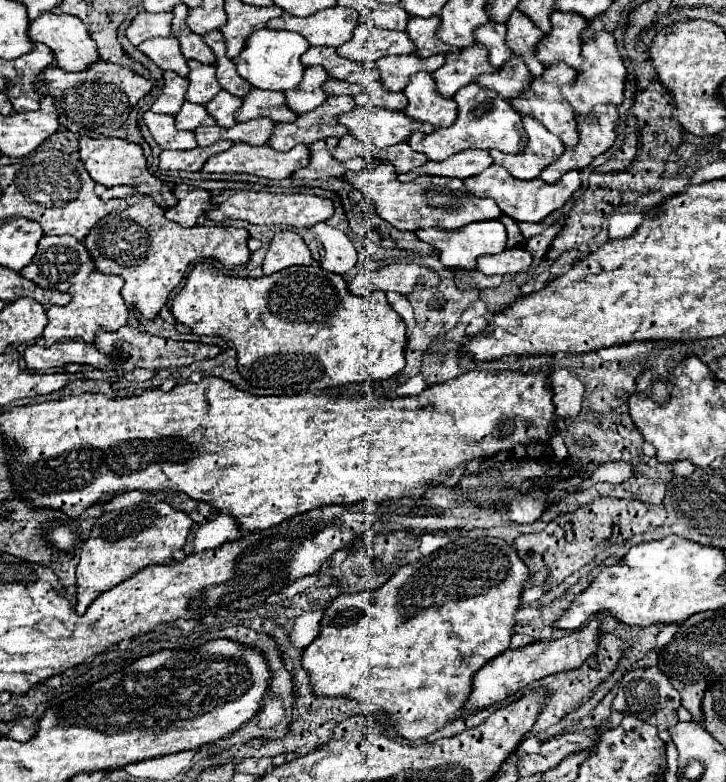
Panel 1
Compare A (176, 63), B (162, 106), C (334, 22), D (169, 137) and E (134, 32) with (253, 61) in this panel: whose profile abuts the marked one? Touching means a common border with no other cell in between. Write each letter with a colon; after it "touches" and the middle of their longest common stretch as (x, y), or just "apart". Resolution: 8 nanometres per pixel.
A: apart
B: apart
C: touches (290, 30)
D: apart
E: apart

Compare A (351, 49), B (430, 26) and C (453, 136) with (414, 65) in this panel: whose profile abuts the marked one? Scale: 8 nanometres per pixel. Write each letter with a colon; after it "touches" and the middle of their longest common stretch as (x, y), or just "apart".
A: touches (392, 54)
B: touches (427, 56)
C: apart

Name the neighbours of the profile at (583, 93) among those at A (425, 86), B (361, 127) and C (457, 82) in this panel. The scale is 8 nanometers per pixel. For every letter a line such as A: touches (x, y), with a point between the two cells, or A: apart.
A: apart
B: apart
C: apart

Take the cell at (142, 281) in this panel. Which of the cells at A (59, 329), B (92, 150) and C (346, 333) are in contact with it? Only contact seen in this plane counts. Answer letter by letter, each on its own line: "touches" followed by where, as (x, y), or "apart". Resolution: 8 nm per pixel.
A: touches (106, 273)
B: touches (156, 203)
C: touches (192, 265)

